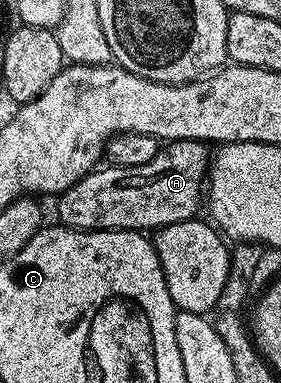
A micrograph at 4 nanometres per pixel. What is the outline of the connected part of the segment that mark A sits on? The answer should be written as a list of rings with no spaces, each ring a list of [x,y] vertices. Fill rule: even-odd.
[[[179,140],[162,145],[157,155],[139,168],[119,168],[106,165],[105,170],[94,168],[71,188],[67,188],[56,199],[57,214],[62,223],[75,230],[136,230],[156,232],[176,222],[187,222],[203,206],[203,191],[207,186],[207,175],[211,161],[211,150],[206,143],[195,140]]]

